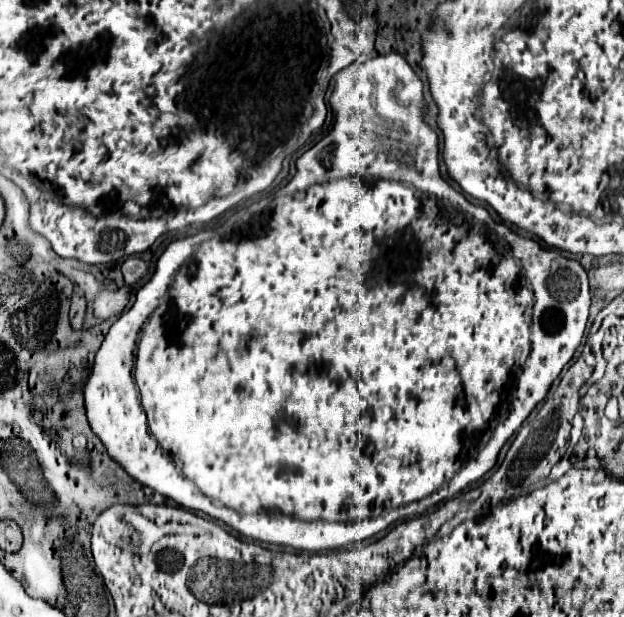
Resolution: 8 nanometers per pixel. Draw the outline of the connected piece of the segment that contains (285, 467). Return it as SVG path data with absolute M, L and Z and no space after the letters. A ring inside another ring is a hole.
M387 54L387 56L377 56L373 60L367 60L357 70L357 82L353 90L341 100L341 106L335 114L335 126L331 128L331 132L325 134L313 148L309 148L297 158L295 176L287 186L279 190L281 194L289 194L289 192L295 192L295 194L289 194L289 196L275 194L275 198L269 204L259 200L249 208L235 212L237 220L229 228L229 234L223 238L213 236L211 240L207 240L211 234L199 232L195 236L173 240L165 248L165 252L157 260L153 278L137 290L135 304L127 312L123 312L121 318L109 328L101 348L95 354L89 380L83 388L87 420L93 434L99 436L107 452L111 452L109 456L139 484L153 488L155 492L175 500L187 510L205 512L211 518L229 524L241 536L254 538L263 543L281 544L301 552L297 550L297 520L333 520L339 524L353 524L353 520L361 520L361 542L363 542L387 530L399 518L421 515L439 503L453 498L455 494L459 494L479 478L483 478L495 466L503 444L517 432L517 428L533 412L533 408L541 400L545 400L553 380L561 374L563 366L573 358L585 332L591 306L587 272L577 260L565 258L557 250L541 246L537 240L523 238L513 230L505 228L505 224L497 224L481 204L471 204L461 192L453 190L441 178L439 160L437 160L439 136L425 122L425 106L427 104L423 96L423 82L411 70L411 66L403 56ZM361 176L389 178L389 180L365 180ZM423 190L435 190L435 194L429 196ZM195 246L199 246L197 252L193 252ZM517 260L525 268L529 280L523 268L517 266ZM139 332L141 332L141 338L139 338L137 358L135 358L135 340ZM133 358L135 358L137 384L133 380ZM171 452L189 480L177 470L177 466L169 458ZM257 516L273 516L273 524L257 524Z

